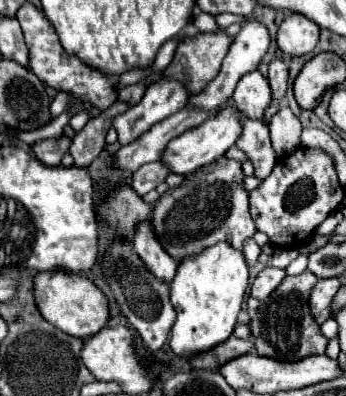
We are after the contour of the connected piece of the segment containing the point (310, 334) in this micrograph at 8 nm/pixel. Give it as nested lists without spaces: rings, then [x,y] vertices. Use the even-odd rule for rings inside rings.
[[[305,271],[301,275],[287,275],[279,289],[267,297],[257,313],[251,319],[253,337],[255,337],[255,349],[263,357],[273,357],[279,361],[299,361],[307,355],[321,355],[325,353],[327,339],[321,335],[319,327],[311,319],[309,313],[309,291],[317,283],[317,277],[311,271]]]

